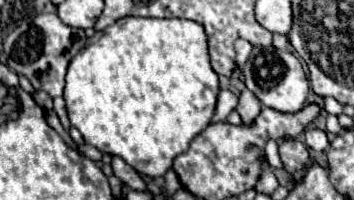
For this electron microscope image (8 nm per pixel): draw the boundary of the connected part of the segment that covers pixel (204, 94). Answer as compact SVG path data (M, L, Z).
M127 16L127 18L117 20L117 22L111 24L109 28L105 28L105 30L101 30L101 32L95 32L95 36L87 40L85 48L81 48L81 50L77 52L77 56L71 60L71 64L69 64L69 68L67 68L63 98L65 98L65 104L67 104L67 114L69 114L71 126L81 132L85 144L95 146L95 148L97 148L99 152L103 152L103 154L123 158L123 160L125 160L131 168L135 168L139 174L157 178L157 176L163 176L163 174L173 166L175 156L187 152L189 142L191 142L203 128L209 126L211 116L213 116L213 112L215 112L217 94L219 94L219 80L217 80L217 74L213 72L213 68L211 68L211 64L209 64L207 36L205 36L205 30L203 30L201 24L191 22L191 20L183 20L183 18L171 18L171 20L163 18L163 20L159 20L159 18L133 18L133 16Z

